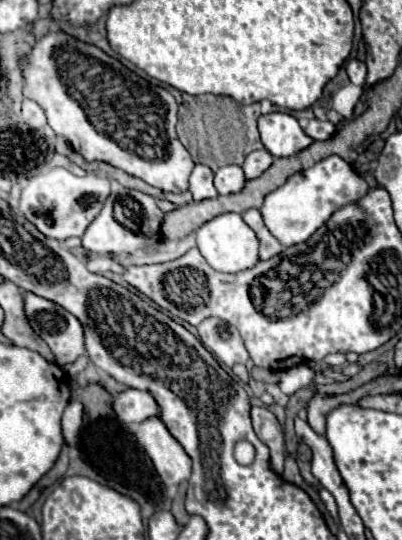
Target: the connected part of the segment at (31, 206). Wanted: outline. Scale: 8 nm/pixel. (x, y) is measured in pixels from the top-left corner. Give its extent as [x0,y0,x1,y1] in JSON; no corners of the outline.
[19,168,111,242]

